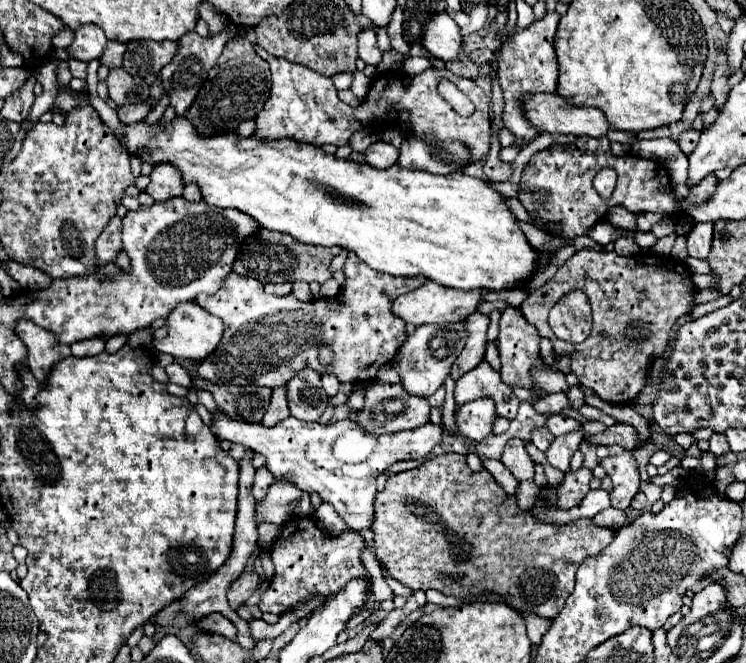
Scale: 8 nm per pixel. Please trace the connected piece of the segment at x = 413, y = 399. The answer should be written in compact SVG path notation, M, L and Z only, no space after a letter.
M372 382L366 388L364 408L356 416L356 424L366 430L368 434L386 434L386 432L400 432L400 430L414 430L418 426L428 424L430 404L426 398L408 394L400 384L388 382Z

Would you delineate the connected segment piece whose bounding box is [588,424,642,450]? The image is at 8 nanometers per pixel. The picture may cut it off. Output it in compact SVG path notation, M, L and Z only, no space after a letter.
M616 424L616 426L610 426L604 434L600 436L592 436L588 438L588 442L592 444L604 444L604 446L610 446L610 444L618 444L626 450L634 450L634 448L640 448L640 438L638 438L638 432L628 426L628 424Z

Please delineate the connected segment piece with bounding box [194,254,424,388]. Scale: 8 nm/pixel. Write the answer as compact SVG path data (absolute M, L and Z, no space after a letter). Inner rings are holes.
M356 254L348 256L344 270L346 270L346 282L340 288L342 300L320 298L320 300L300 302L292 294L282 296L282 298L270 296L264 292L264 286L258 280L244 278L234 272L230 272L224 278L224 284L216 294L198 294L194 302L200 308L206 308L210 314L222 318L226 324L226 332L224 332L220 346L204 362L198 362L198 366L196 366L198 374L208 382L232 382L238 386L260 384L260 386L268 386L268 388L284 386L288 382L288 378L292 378L302 368L314 368L320 374L330 372L330 374L338 376L340 382L374 380L378 374L378 368L384 364L390 364L406 340L406 330L404 330L406 322L400 320L392 312L392 298L398 298L404 292L416 290L418 286L424 284L424 278L392 278L388 274L380 274L380 272L372 270L370 266L366 266L364 262L360 262L360 258L356 258ZM320 344L330 346L330 350L334 354L330 364L320 362L320 358L318 358Z

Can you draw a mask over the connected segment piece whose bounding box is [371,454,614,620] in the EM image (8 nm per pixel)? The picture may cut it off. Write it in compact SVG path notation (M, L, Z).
M462 454L432 456L414 470L390 476L386 488L376 494L374 514L371 530L376 556L394 580L412 590L434 588L462 600L476 600L488 592L500 594L514 610L550 620L558 616L574 590L576 566L580 566L584 558L602 552L614 540L614 530L600 528L590 518L578 518L566 524L536 520L532 510L518 508L516 496L504 492L488 470L472 472Z

